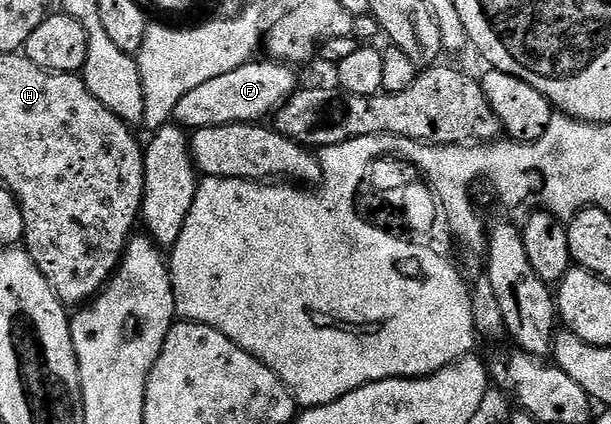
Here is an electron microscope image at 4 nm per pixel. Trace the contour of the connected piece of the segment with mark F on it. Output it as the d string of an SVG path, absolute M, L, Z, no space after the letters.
M250 61L231 69L231 73L219 73L211 81L203 81L191 93L187 93L175 105L172 122L192 133L199 129L231 125L232 123L260 124L268 120L283 106L294 91L298 90L297 75L292 66L276 61L256 63Z

